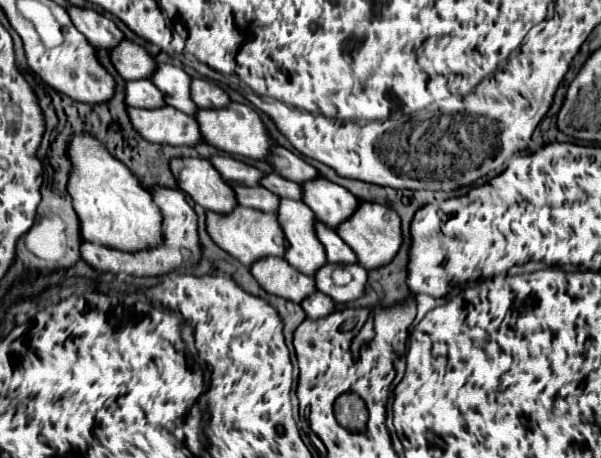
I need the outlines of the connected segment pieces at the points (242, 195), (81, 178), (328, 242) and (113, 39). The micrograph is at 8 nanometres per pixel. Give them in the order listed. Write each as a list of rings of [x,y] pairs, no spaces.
[[[236,185],[234,189],[236,189],[236,197],[240,205],[260,209],[266,213],[278,213],[280,197],[274,195],[272,191],[264,187],[246,187],[246,185]]]
[[[76,137],[68,151],[70,181],[68,193],[72,195],[74,209],[80,217],[82,239],[92,241],[124,253],[140,253],[158,249],[164,237],[164,215],[154,205],[152,195],[136,185],[126,165],[120,165],[108,151],[100,149],[88,137]]]
[[[316,221],[316,233],[320,233],[320,241],[322,241],[324,249],[326,249],[328,263],[332,263],[332,265],[358,263],[356,253],[340,239],[340,235],[334,229],[328,229],[326,225],[320,225],[320,221]]]
[[[68,7],[68,13],[76,29],[80,29],[80,33],[84,33],[94,47],[114,49],[124,41],[124,33],[108,17],[92,9],[78,9],[78,7]]]

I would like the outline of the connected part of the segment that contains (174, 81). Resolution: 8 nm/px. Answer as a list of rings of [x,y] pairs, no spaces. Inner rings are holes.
[[[160,63],[160,73],[156,73],[152,83],[156,83],[156,87],[168,97],[168,105],[188,115],[198,113],[200,107],[192,101],[192,93],[190,93],[192,77],[182,67]]]

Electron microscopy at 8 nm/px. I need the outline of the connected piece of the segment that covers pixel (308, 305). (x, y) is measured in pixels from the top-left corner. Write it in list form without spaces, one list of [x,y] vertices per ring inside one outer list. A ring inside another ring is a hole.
[[[314,293],[312,297],[308,297],[308,301],[302,301],[300,305],[304,307],[310,319],[322,319],[334,313],[334,301],[324,293]]]

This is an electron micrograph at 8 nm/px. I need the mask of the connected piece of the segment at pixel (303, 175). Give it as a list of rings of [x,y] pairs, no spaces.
[[[284,147],[272,149],[272,157],[268,157],[268,163],[276,169],[276,173],[280,173],[282,177],[288,177],[290,181],[296,181],[300,185],[320,177],[318,171],[312,165],[308,165],[300,155],[292,153]]]

